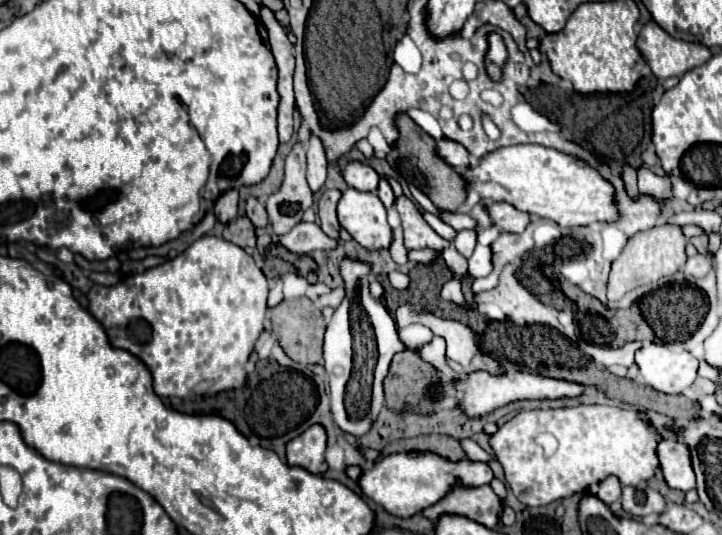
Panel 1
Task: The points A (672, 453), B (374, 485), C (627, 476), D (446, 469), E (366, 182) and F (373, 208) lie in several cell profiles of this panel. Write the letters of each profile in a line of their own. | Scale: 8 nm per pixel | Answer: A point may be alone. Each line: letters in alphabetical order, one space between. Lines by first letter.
A
B D
C
E
F

